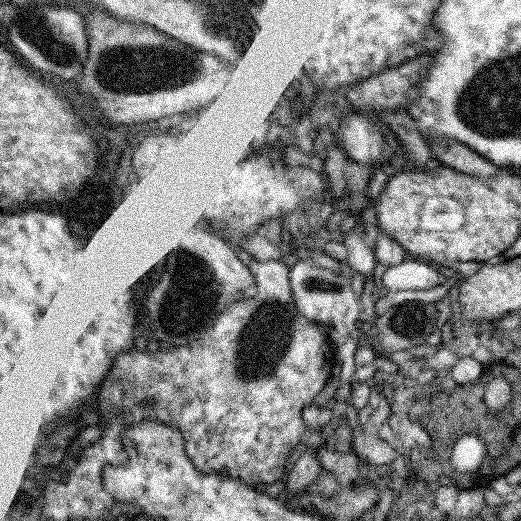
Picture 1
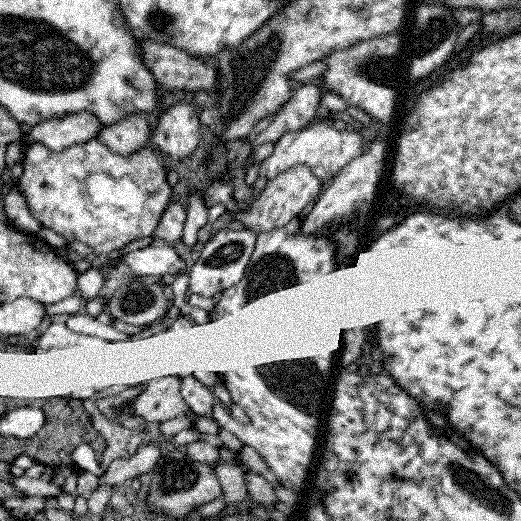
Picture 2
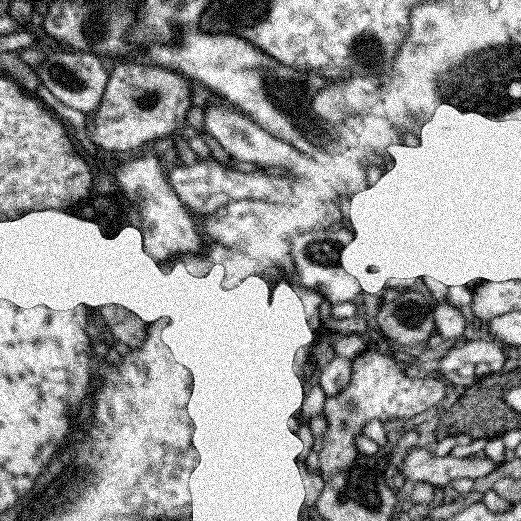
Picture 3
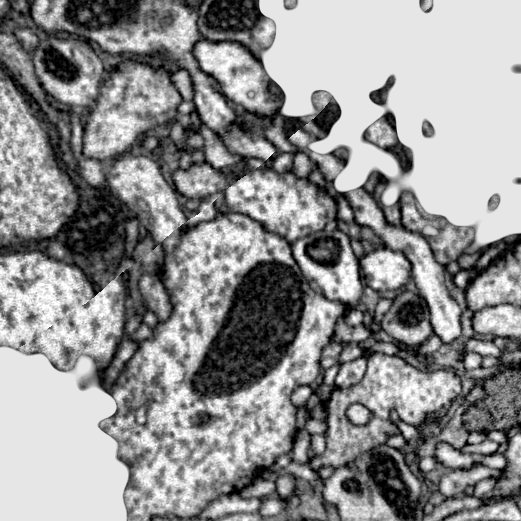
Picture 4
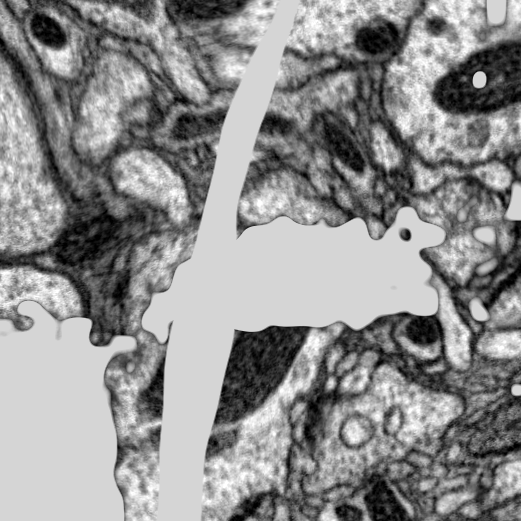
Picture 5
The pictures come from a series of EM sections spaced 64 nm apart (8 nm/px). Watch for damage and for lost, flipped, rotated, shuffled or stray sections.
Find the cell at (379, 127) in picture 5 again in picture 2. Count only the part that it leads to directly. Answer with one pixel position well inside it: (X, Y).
(179, 132)

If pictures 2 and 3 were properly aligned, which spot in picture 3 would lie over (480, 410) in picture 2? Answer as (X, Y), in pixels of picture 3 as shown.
(30, 414)

